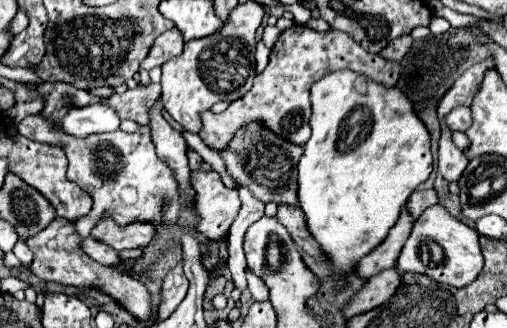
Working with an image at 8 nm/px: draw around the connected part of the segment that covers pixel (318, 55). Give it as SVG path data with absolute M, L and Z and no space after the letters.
M292 26L284 30L276 40L270 52L270 62L266 70L254 78L254 86L250 88L250 92L240 100L232 102L230 108L222 114L204 112L202 130L198 134L204 144L214 150L220 150L230 142L230 138L242 124L248 124L250 120L262 120L272 132L278 132L278 136L298 146L304 146L310 138L310 88L314 82L336 70L352 70L386 88L392 88L400 78L400 64L390 64L378 54L366 52L360 44L354 44L354 40L350 40L350 36L346 36L344 32L316 32L308 26Z

